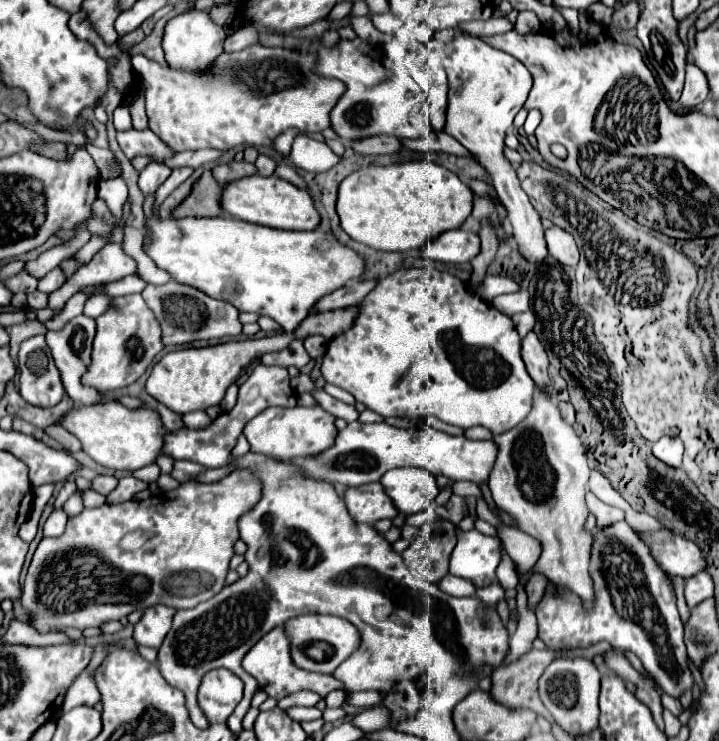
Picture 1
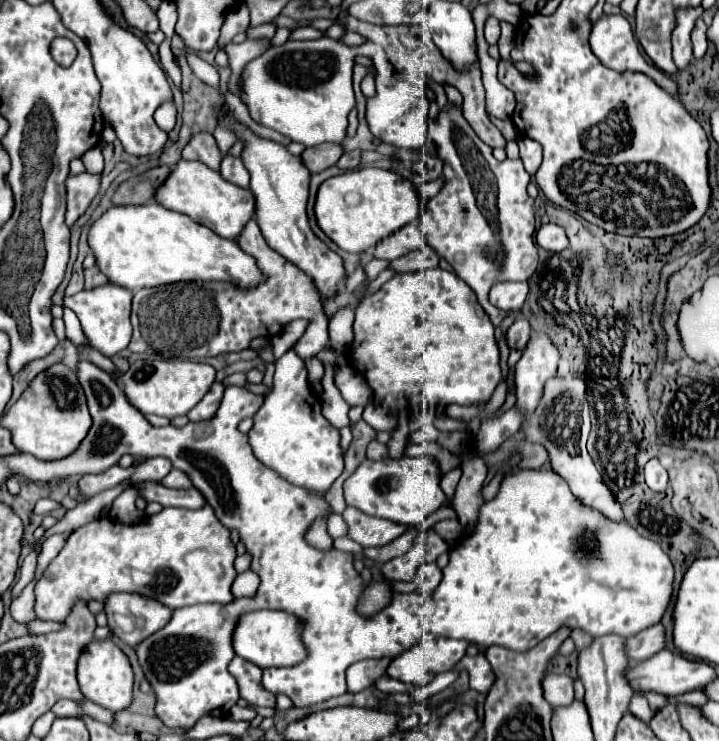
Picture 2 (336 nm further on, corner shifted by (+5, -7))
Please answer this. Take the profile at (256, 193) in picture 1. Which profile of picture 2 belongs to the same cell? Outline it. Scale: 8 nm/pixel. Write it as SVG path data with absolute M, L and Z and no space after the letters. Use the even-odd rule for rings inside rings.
M181 159L173 171L171 179L163 183L163 191L159 191L161 205L171 211L179 211L189 215L193 221L209 227L217 235L225 239L235 239L243 233L243 227L255 217L255 195L251 189L243 189L239 185L227 183L221 173L209 169L203 163Z

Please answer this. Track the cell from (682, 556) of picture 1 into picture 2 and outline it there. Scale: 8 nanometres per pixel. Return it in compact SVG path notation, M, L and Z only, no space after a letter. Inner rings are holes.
M549 379L543 393L543 403L539 403L537 411L531 415L531 419L525 423L527 439L537 441L547 447L549 459L553 463L553 471L559 473L573 495L587 507L597 509L601 515L615 523L623 523L625 515L621 505L617 503L615 495L609 491L609 487L603 483L601 473L597 471L593 459L589 457L585 443L591 429L589 421L589 399L587 399L587 385L583 379Z

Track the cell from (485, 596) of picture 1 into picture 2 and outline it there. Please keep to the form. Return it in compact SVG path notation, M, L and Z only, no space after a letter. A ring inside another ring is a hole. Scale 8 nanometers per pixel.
M425 639L419 645L407 649L403 655L395 657L387 667L387 675L391 679L399 679L403 683L419 683L425 673L443 673L455 667L465 653L469 643L461 639Z

